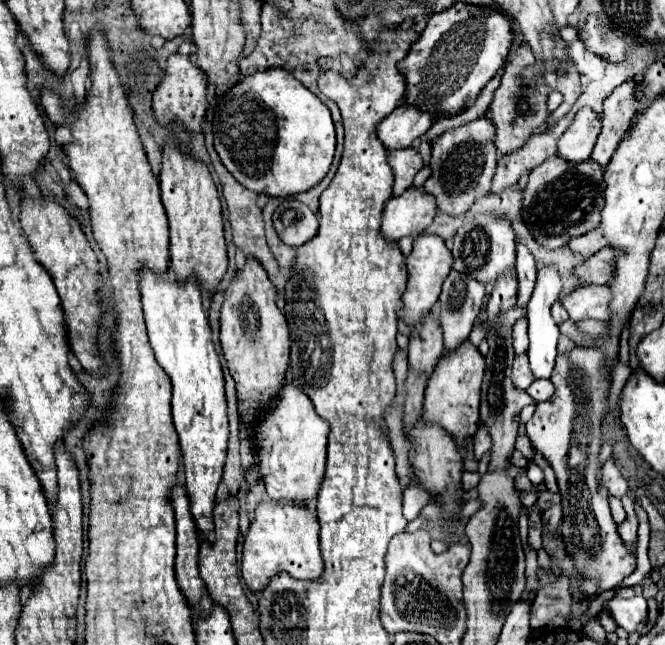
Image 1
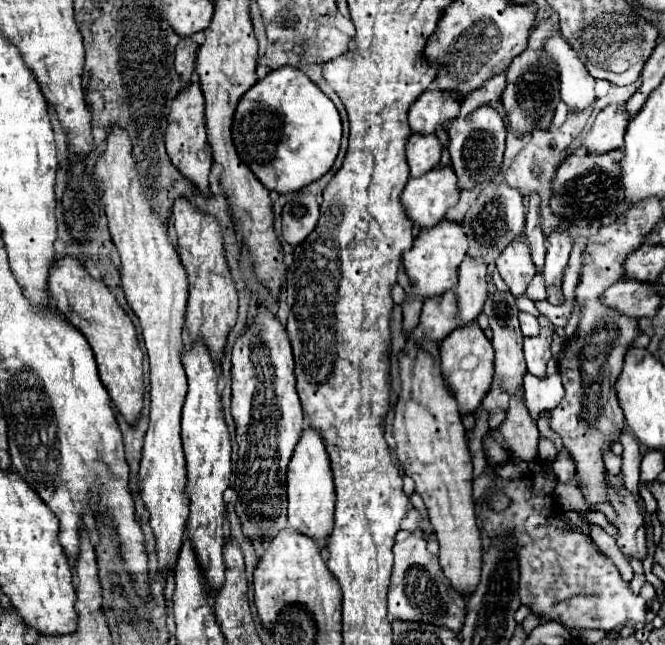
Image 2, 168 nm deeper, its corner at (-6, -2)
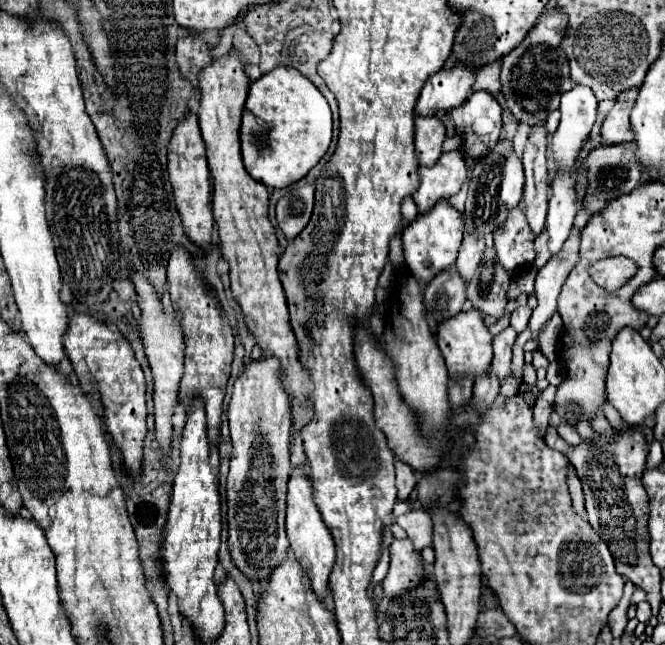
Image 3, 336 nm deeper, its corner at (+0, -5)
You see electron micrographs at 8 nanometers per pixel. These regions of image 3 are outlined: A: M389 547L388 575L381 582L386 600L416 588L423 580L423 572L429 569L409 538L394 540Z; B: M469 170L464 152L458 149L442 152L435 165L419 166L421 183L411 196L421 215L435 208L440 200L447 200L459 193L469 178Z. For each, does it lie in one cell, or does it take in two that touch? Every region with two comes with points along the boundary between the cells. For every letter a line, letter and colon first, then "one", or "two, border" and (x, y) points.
A: one
B: one

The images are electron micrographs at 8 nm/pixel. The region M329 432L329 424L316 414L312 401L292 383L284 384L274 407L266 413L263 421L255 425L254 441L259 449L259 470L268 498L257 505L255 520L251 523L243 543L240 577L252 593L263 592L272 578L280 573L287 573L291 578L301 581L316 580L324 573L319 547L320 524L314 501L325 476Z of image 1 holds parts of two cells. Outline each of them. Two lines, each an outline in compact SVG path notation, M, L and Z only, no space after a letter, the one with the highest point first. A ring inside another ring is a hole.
M285 383L274 407L255 425L259 470L269 499L276 503L314 504L325 476L329 432L329 424L316 414L308 396L292 383Z
M264 499L256 508L254 522L251 523L243 543L242 567L240 577L246 583L252 593L263 592L272 581L272 578L279 576L280 573L287 573L291 578L301 581L310 581L320 578L324 573L323 559L319 547L320 524L317 518L317 509L314 504L300 505L294 503L276 503L272 499Z

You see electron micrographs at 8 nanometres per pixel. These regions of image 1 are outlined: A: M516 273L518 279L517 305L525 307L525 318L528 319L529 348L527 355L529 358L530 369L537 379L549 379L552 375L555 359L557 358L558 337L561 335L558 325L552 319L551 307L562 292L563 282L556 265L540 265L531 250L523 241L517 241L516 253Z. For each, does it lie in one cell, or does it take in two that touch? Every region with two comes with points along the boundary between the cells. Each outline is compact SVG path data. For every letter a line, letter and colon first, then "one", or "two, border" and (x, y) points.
A: two, border (537, 267), (535, 282), (525, 307)

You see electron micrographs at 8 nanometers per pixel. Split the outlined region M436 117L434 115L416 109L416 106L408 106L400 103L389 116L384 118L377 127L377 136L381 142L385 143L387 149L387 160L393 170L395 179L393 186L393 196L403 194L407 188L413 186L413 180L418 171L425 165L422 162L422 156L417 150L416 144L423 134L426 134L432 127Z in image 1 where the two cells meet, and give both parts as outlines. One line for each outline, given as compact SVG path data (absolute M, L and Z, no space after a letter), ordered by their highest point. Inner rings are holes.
M400 103L377 127L377 136L385 143L387 151L416 146L423 134L432 127L436 117Z
M407 146L407 148L387 151L387 160L393 170L395 179L393 196L399 196L407 188L413 186L413 180L417 172L425 165L417 146Z

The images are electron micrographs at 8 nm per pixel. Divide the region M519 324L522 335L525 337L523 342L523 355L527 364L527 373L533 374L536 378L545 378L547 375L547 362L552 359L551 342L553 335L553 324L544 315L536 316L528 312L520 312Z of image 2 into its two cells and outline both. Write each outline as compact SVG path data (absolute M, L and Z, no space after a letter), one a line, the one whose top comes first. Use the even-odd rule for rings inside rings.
M520 312L519 324L522 335L524 337L535 337L540 333L540 324L538 323L538 317L529 314L528 312Z
M544 315L538 317L540 333L535 337L525 337L523 342L523 355L527 364L527 373L536 378L545 378L547 375L547 362L552 359L551 342L553 324Z

